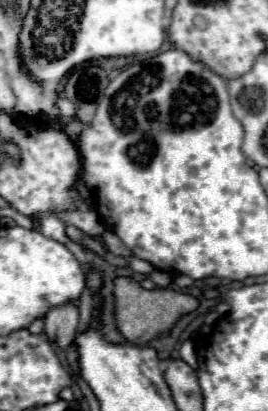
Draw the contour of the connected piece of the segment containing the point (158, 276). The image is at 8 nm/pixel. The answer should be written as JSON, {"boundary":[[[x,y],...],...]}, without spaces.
{"boundary":[[[155,269],[150,275],[149,275],[150,279],[155,283],[155,285],[157,287],[161,287],[161,288],[166,288],[168,287],[173,278],[171,276],[171,274],[159,270],[159,269]]]}

